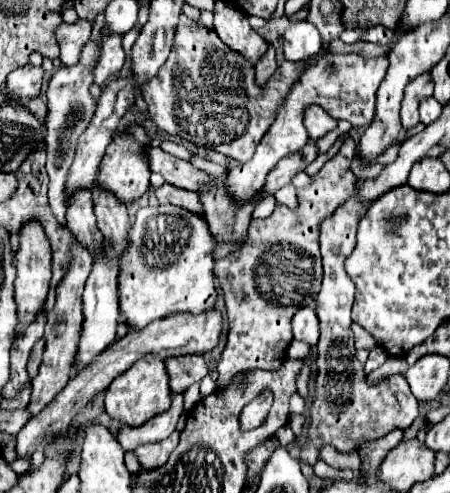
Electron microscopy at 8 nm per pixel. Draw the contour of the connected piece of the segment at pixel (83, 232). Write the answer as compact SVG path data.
M76 190L68 202L68 228L70 232L86 244L86 248L96 254L102 248L102 232L96 226L94 208L90 204L90 190Z

